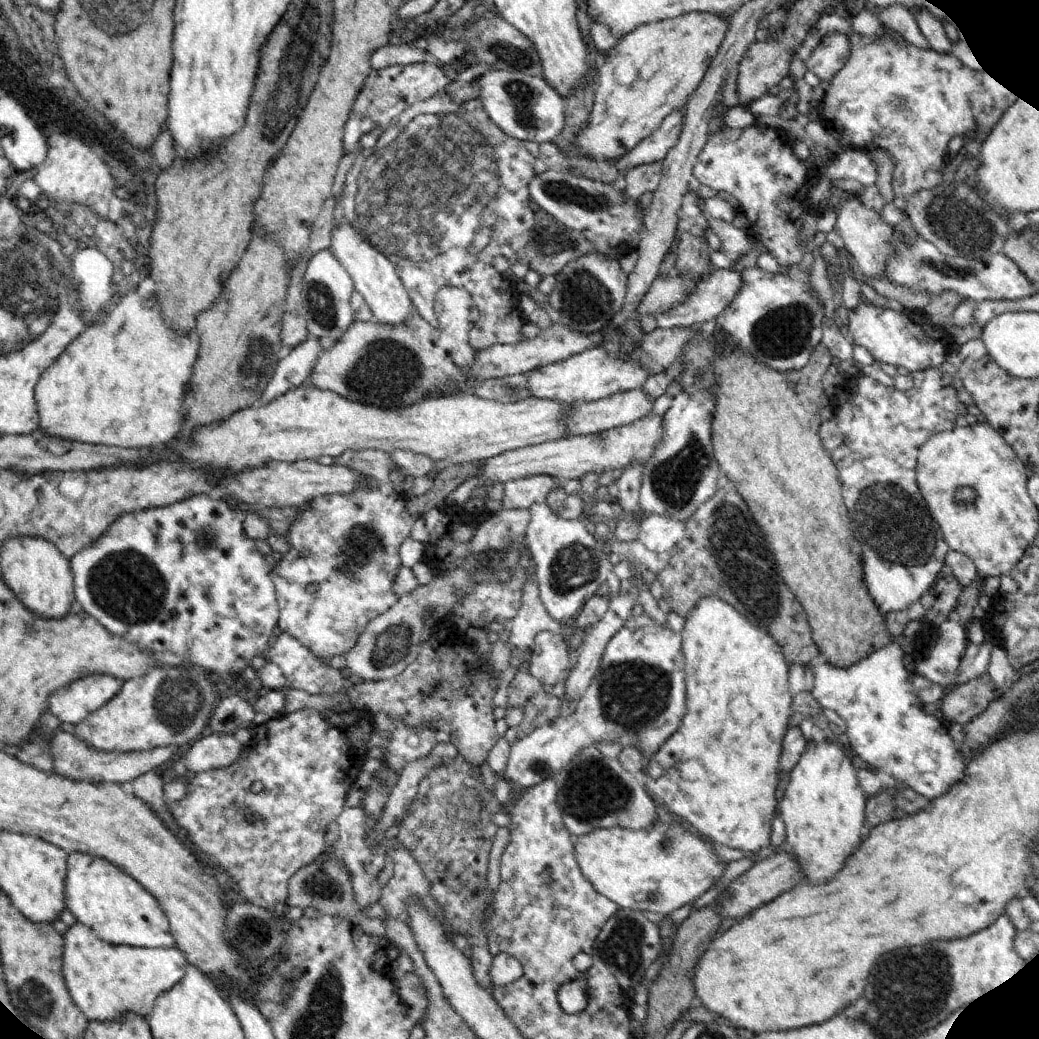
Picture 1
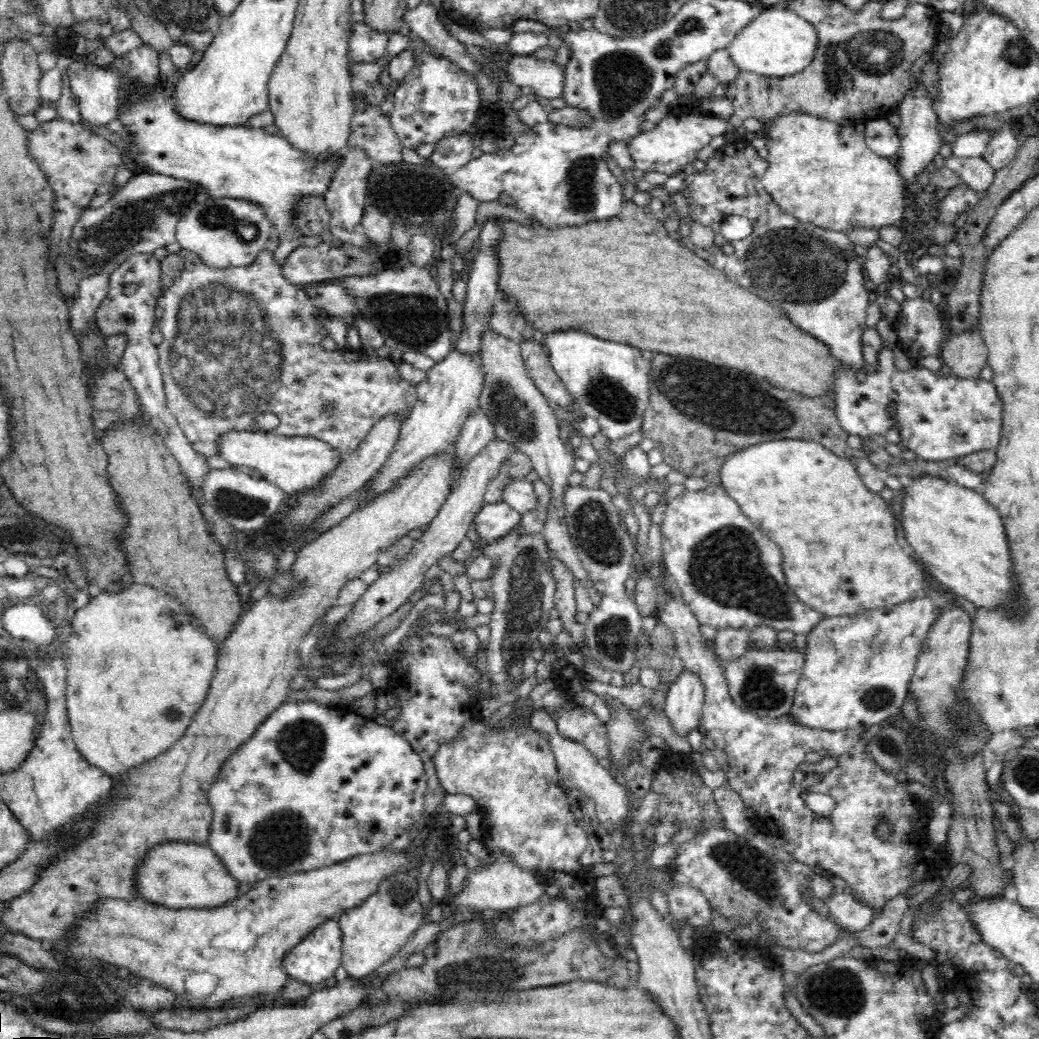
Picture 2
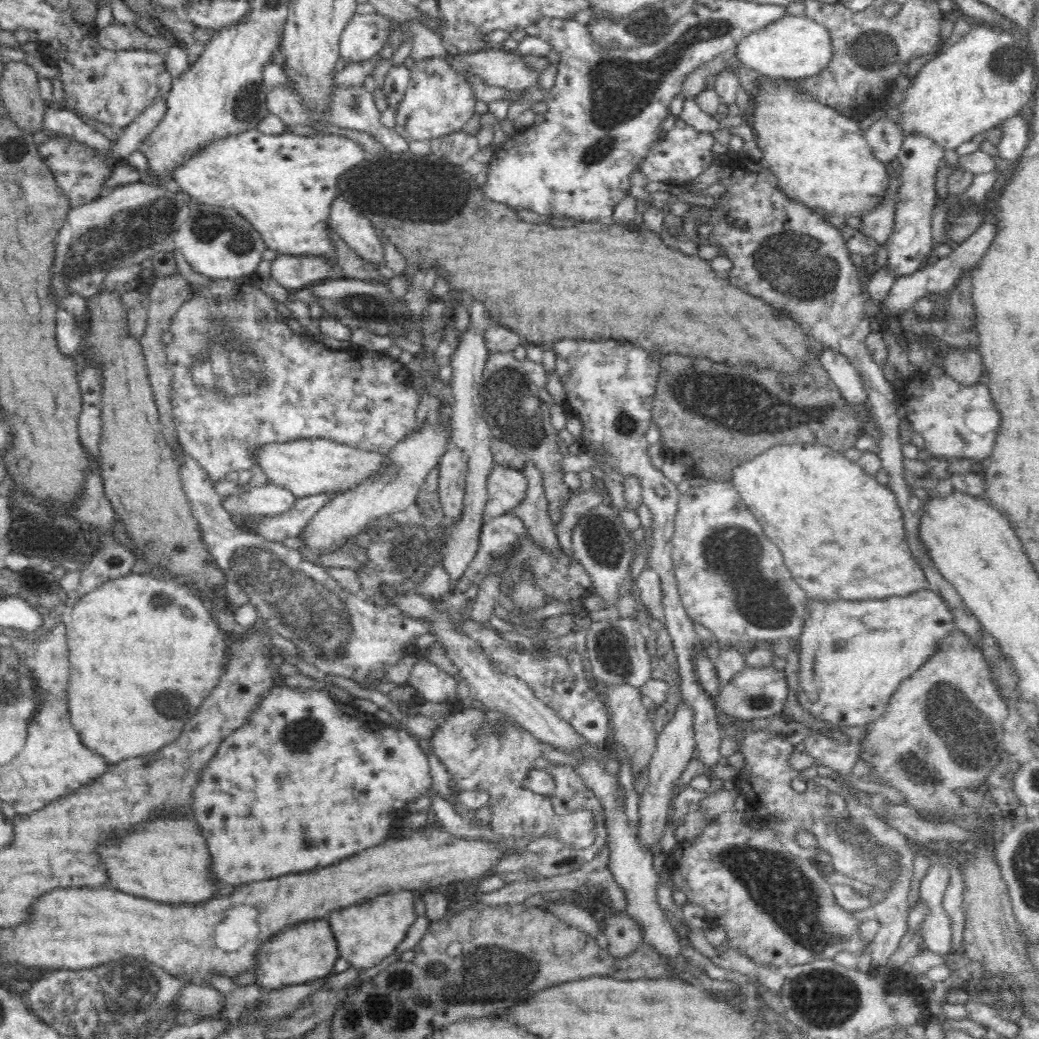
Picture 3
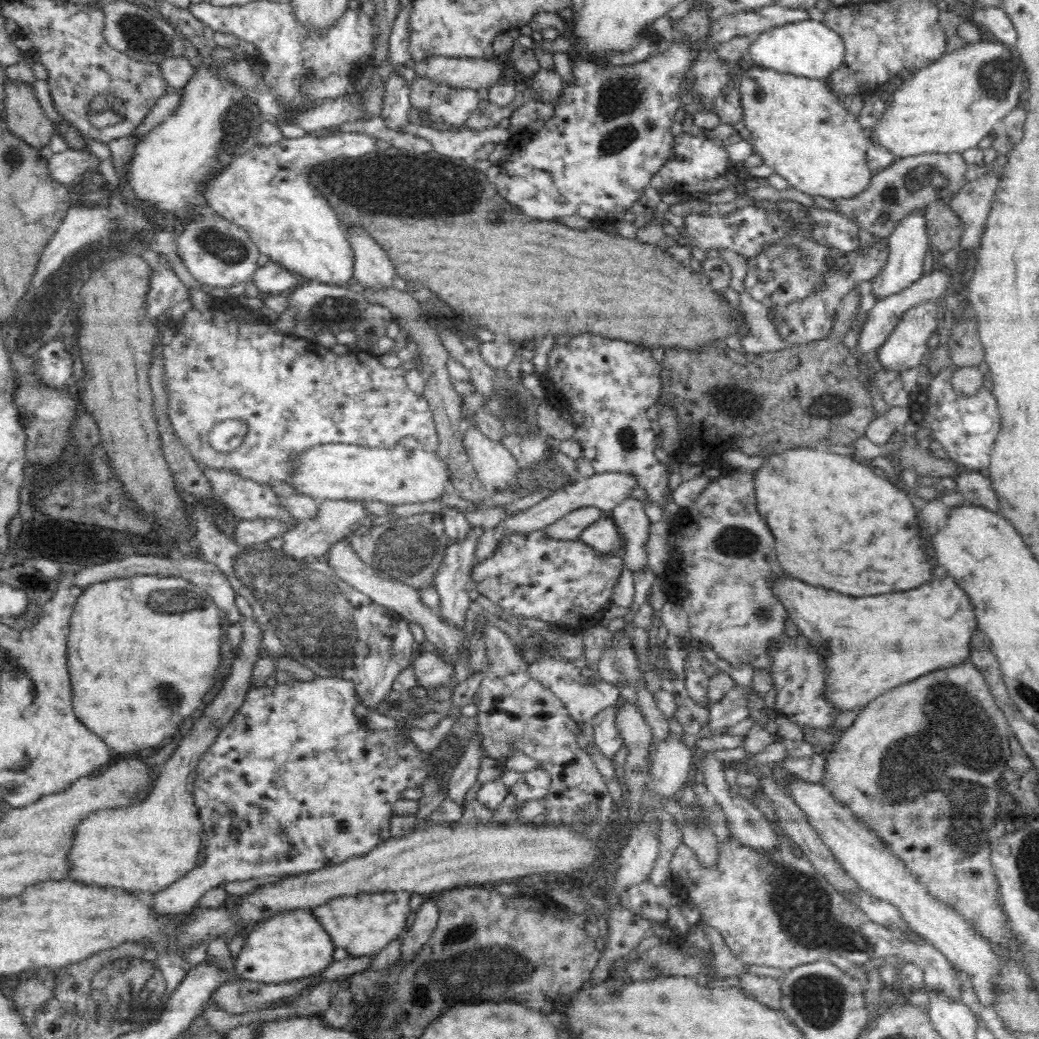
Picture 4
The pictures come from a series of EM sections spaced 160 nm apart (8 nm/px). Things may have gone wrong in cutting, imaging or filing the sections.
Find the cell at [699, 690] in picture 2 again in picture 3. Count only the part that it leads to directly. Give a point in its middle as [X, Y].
[677, 743]

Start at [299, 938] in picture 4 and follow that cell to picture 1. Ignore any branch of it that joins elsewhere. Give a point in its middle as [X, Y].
[81, 698]

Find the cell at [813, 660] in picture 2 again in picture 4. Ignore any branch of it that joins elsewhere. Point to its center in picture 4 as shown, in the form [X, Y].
[874, 644]

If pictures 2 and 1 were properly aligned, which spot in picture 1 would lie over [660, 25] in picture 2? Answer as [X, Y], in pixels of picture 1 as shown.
[962, 258]

